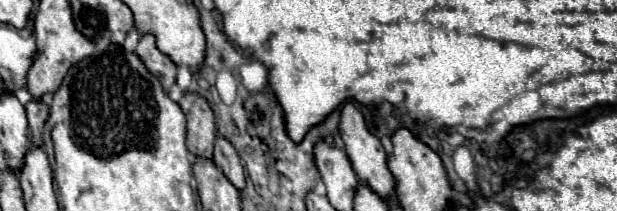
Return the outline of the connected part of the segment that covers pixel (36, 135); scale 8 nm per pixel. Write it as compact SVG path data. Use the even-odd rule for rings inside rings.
M30 101L26 105L26 115L28 115L28 125L32 133L32 145L44 145L42 143L42 129L48 117L48 105L46 101Z

